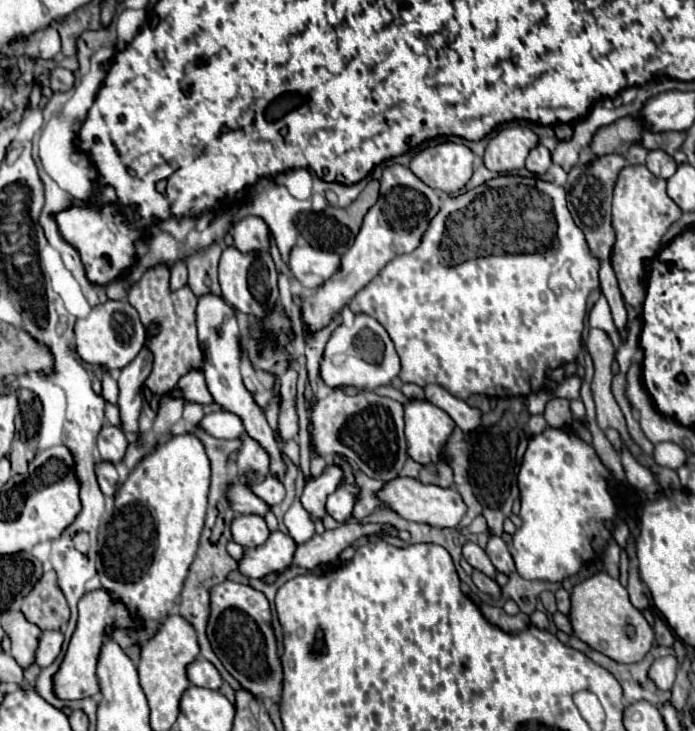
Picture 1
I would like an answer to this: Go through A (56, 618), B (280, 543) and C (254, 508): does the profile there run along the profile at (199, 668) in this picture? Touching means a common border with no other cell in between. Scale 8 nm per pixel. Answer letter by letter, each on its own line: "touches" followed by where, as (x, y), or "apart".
A: apart
B: apart
C: apart

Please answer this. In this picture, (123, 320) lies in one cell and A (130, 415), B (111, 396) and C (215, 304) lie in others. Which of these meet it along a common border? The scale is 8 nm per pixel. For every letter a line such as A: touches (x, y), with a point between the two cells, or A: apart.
A: touches (132, 359)
B: touches (105, 367)
C: apart

